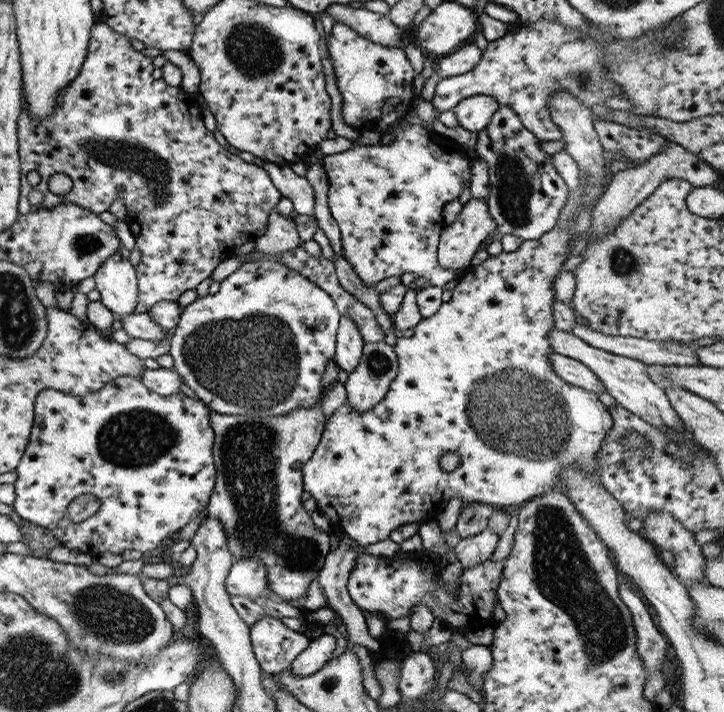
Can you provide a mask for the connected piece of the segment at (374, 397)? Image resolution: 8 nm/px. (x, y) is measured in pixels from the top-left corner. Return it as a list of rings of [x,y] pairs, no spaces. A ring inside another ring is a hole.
[[[364,342],[359,362],[343,384],[350,411],[365,412],[375,406],[396,377],[398,367],[393,347],[385,342]]]

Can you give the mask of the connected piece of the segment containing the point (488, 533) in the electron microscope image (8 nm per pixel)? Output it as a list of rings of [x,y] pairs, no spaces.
[[[486,528],[473,537],[460,539],[455,543],[453,552],[463,568],[476,567],[490,558],[497,546],[498,539],[499,535]]]

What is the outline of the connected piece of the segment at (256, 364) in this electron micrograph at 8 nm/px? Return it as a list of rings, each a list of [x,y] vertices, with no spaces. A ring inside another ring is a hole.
[[[247,262],[239,265],[234,273],[229,274],[219,283],[219,289],[214,294],[196,298],[185,308],[182,308],[177,324],[170,332],[169,356],[173,360],[173,370],[180,376],[197,398],[208,407],[209,412],[215,411],[227,415],[263,415],[279,416],[304,406],[311,406],[320,400],[321,377],[327,363],[334,356],[336,331],[340,312],[336,309],[332,298],[321,290],[314,282],[303,278],[303,275],[286,267],[281,262]]]

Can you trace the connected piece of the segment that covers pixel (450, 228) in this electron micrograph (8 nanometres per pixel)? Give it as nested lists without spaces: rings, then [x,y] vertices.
[[[470,198],[466,204],[462,205],[455,220],[443,226],[439,233],[436,250],[438,263],[447,271],[465,268],[470,265],[471,256],[482,248],[482,242],[487,238],[494,240],[497,237],[496,224],[489,214],[486,202]]]

